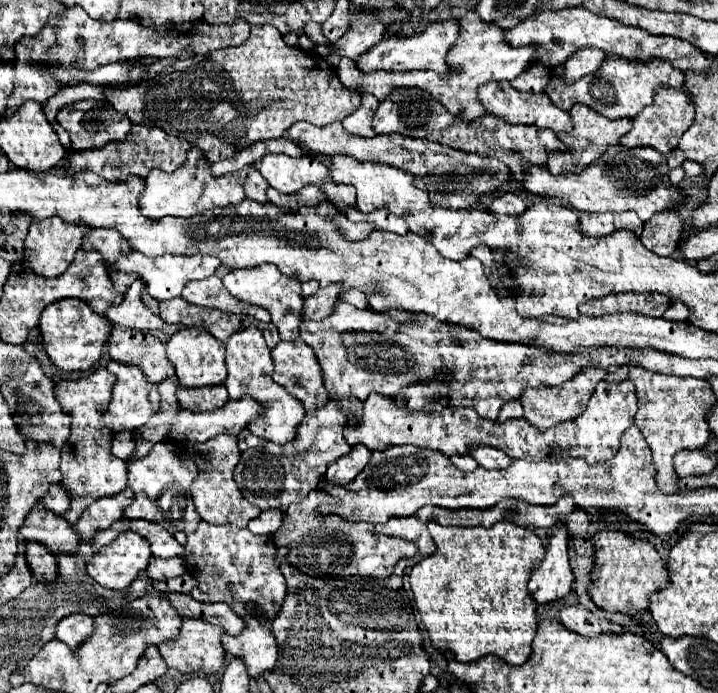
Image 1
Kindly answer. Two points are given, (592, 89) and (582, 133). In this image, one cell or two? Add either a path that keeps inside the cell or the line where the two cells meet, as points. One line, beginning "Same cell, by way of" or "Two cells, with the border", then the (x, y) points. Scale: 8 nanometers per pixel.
Two cells, with the border (568, 111), (571, 110), (572, 105), (581, 103), (609, 120), (618, 120), (619, 118), (632, 119)

